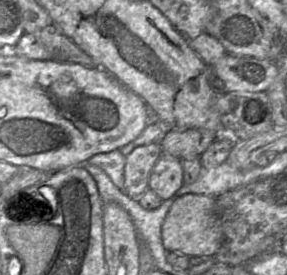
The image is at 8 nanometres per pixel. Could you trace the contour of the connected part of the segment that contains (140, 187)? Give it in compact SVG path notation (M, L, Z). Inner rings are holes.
M150 143L137 146L126 155L123 191L130 198L139 199L149 187L151 170L161 153L160 143Z

